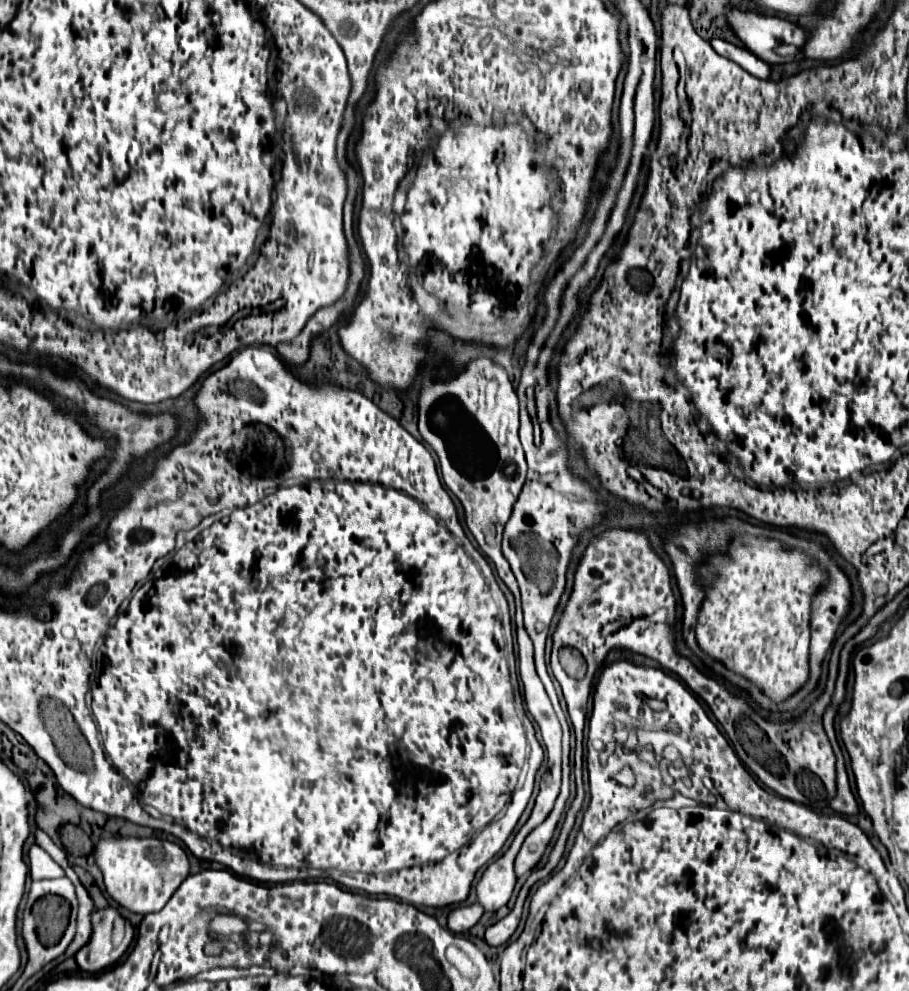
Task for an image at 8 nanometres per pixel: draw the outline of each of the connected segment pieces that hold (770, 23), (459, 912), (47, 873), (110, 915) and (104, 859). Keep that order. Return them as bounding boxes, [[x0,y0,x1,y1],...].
[[727,10,807,64],[447,904,483,932],[29,844,65,880],[75,904,133,972],[93,836,189,914]]

